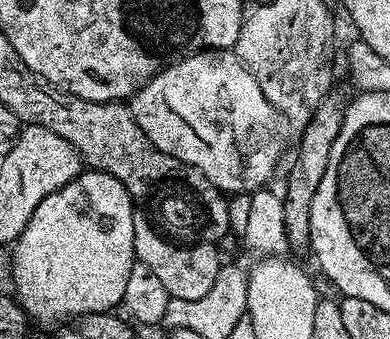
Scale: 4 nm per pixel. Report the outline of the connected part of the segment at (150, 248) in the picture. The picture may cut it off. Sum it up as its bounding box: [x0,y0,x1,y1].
[134,213,220,301]

